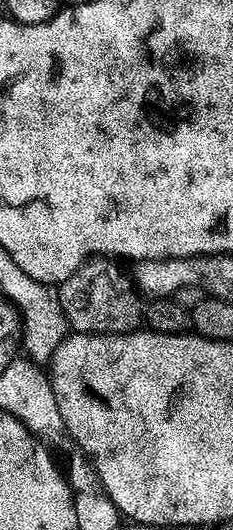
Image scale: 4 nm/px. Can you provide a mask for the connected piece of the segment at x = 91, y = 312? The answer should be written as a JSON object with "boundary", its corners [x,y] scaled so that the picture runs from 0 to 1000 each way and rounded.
{"boundary":[[[395,487],[348,500],[296,525],[279,525],[270,536],[249,538],[262,585],[288,602],[292,621],[309,628],[361,626],[403,634],[515,634],[541,626],[584,625],[622,604],[622,566],[575,526],[528,515],[532,500],[476,487]]]}

